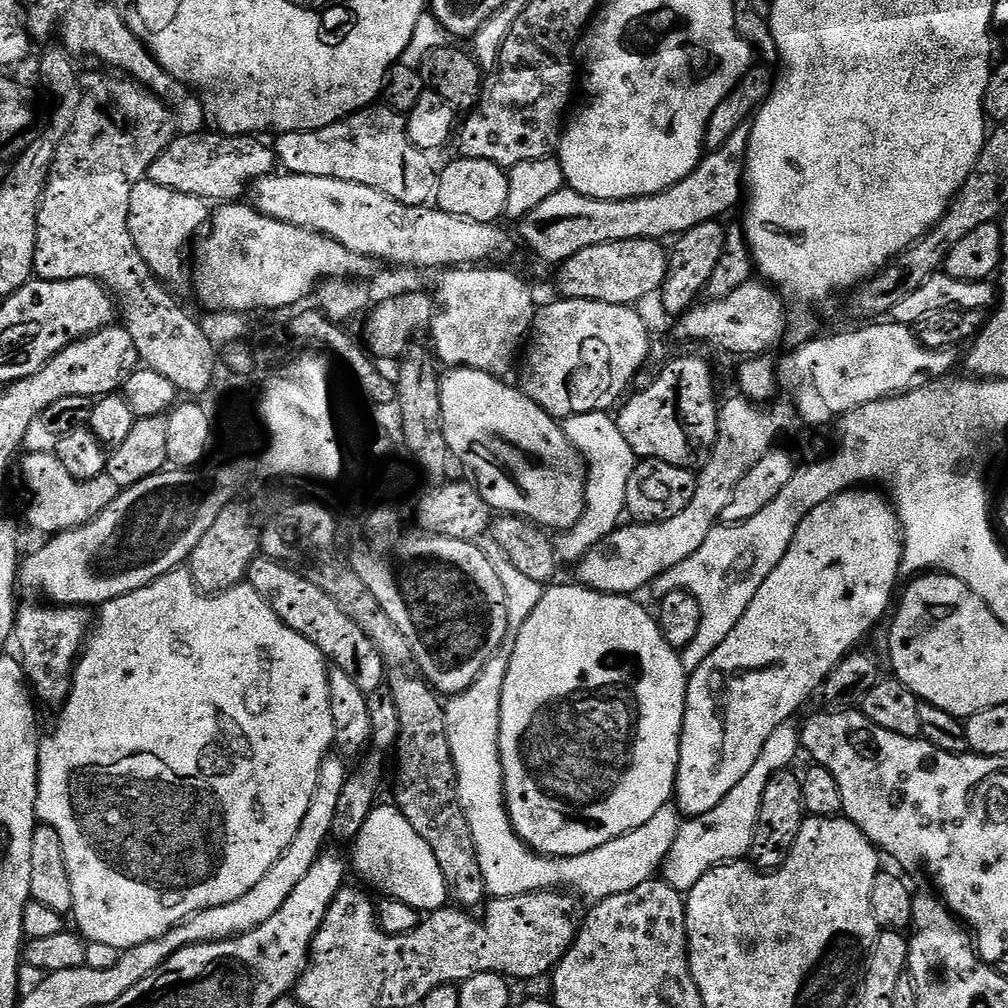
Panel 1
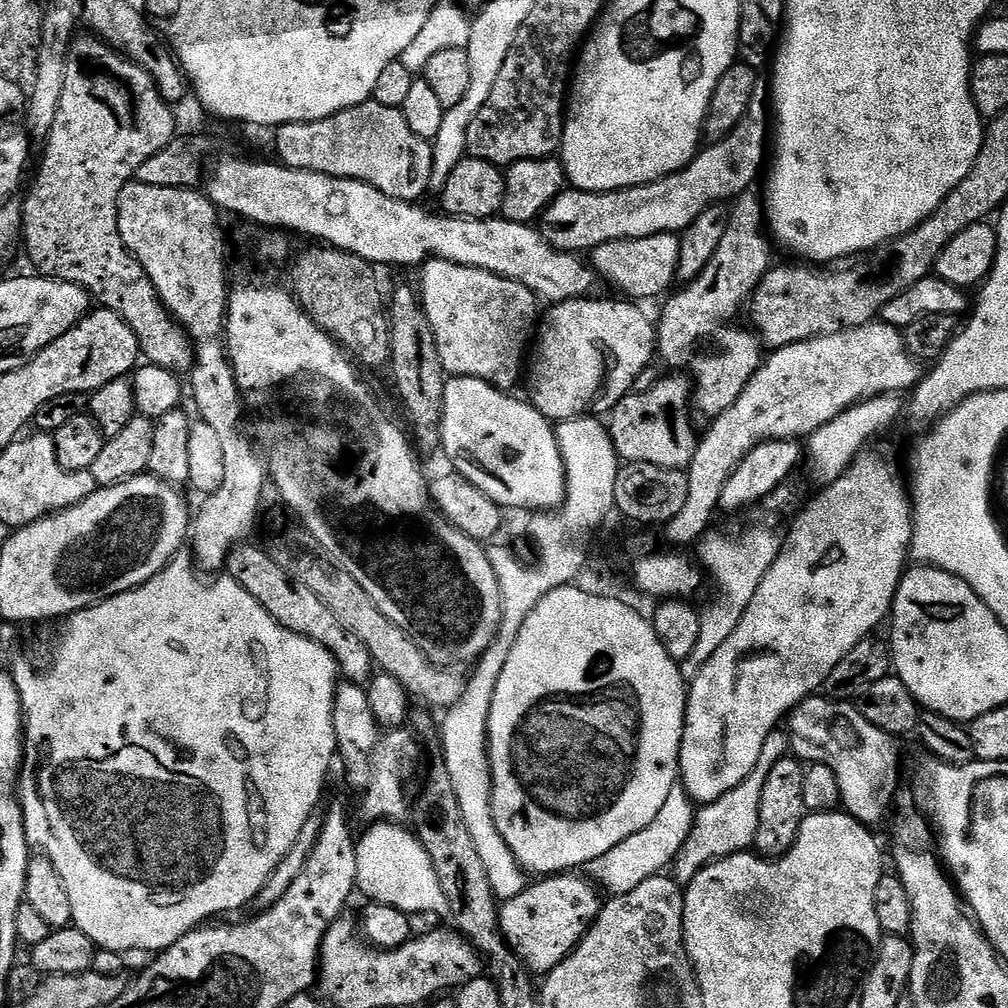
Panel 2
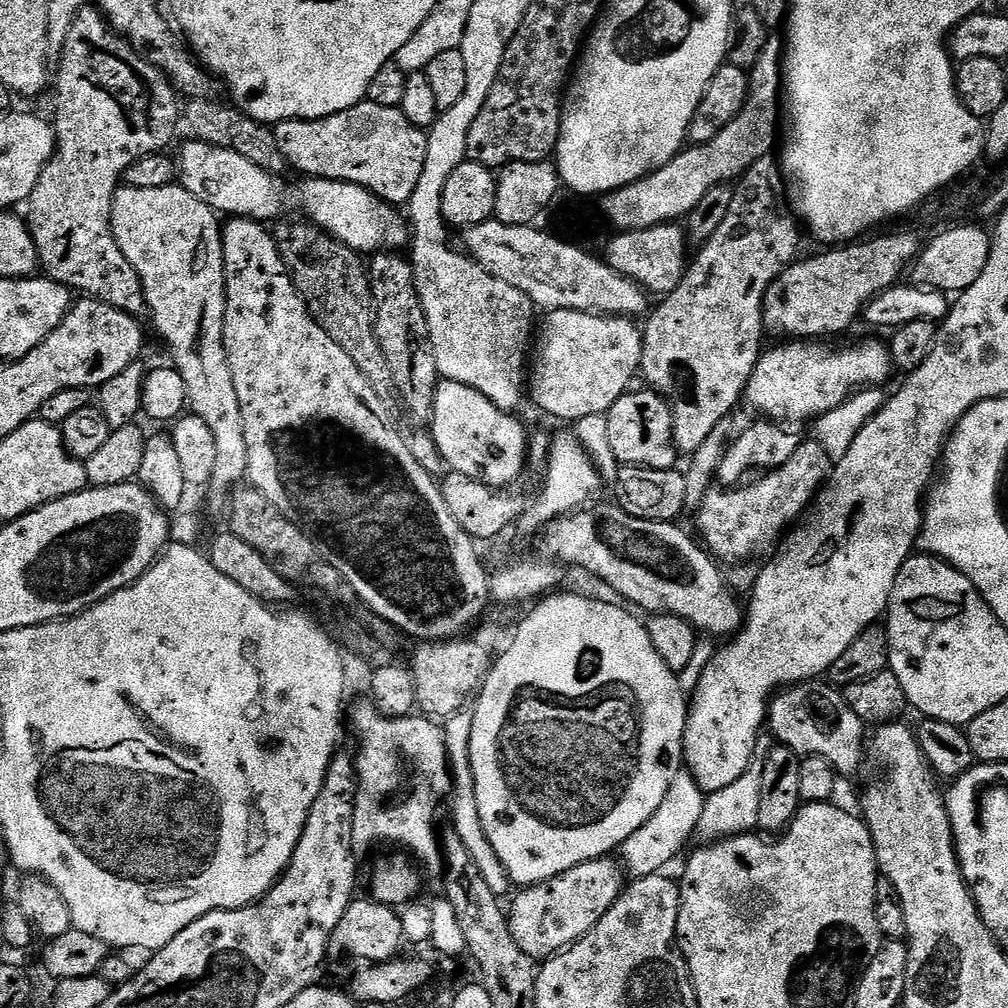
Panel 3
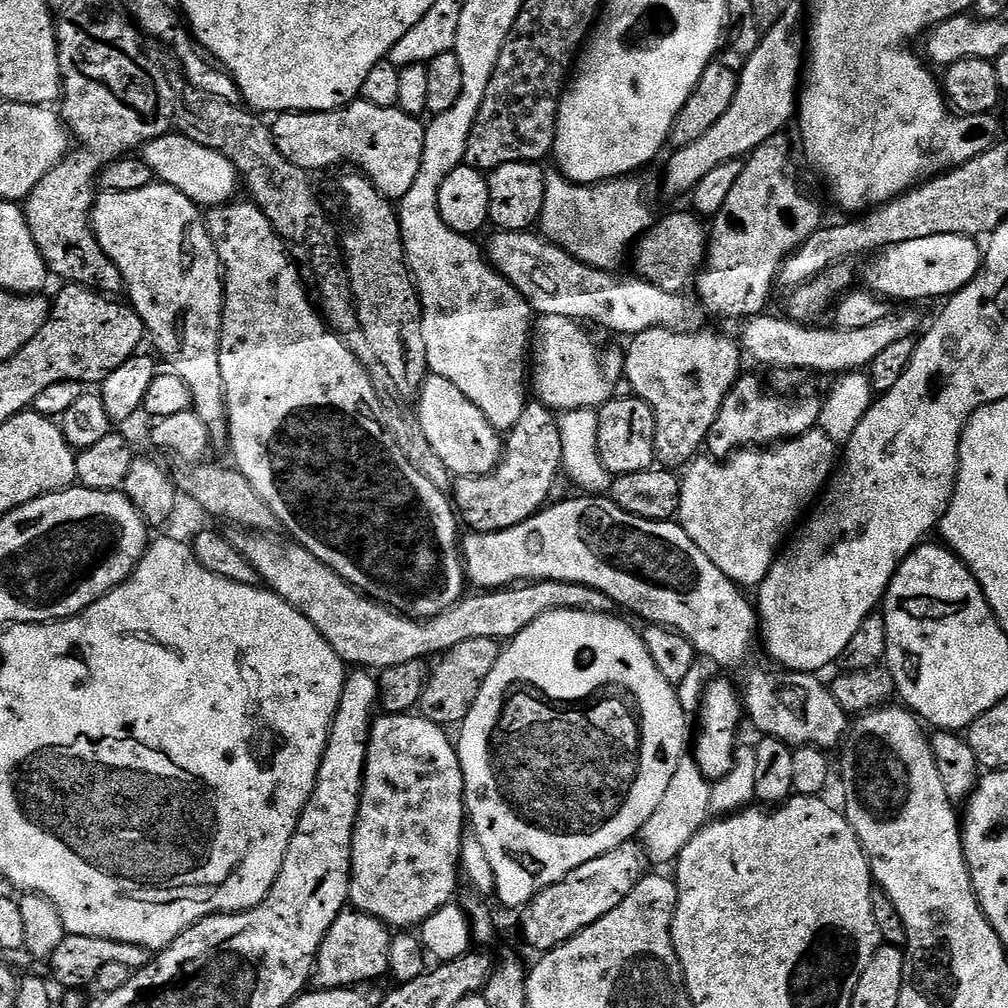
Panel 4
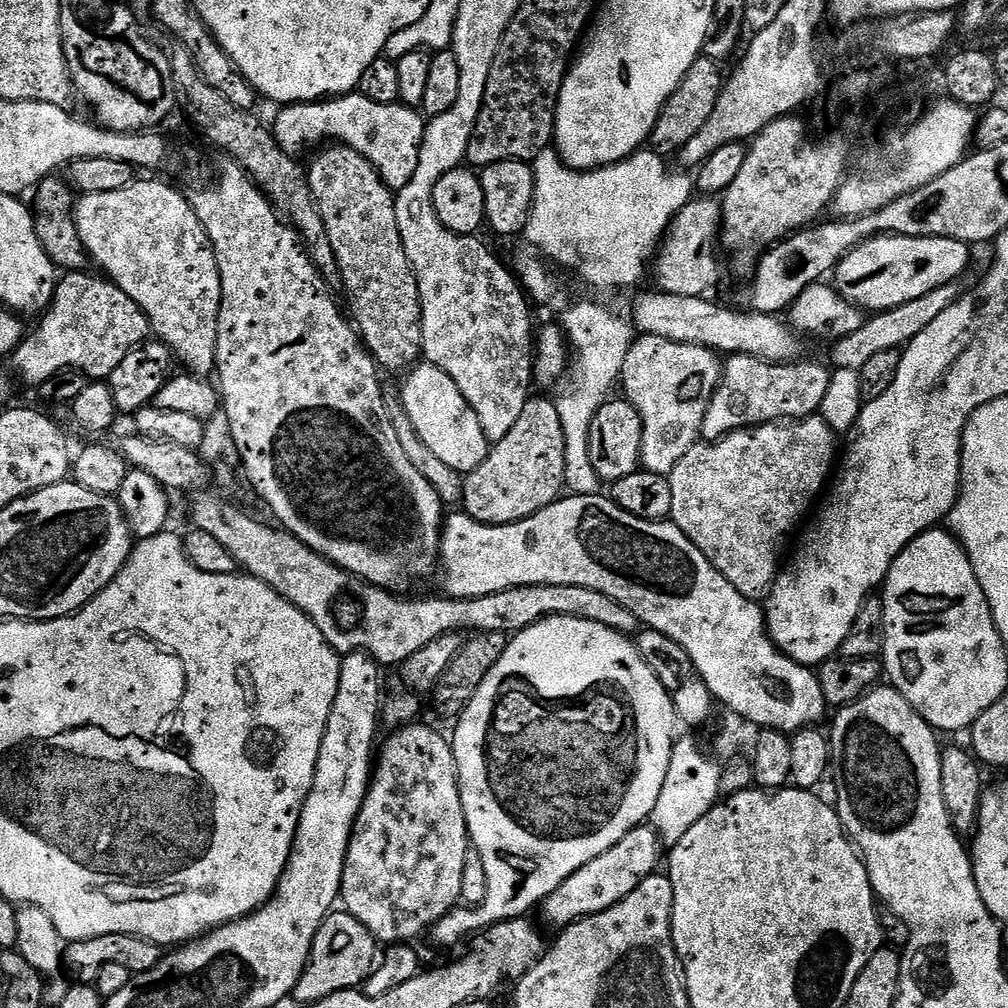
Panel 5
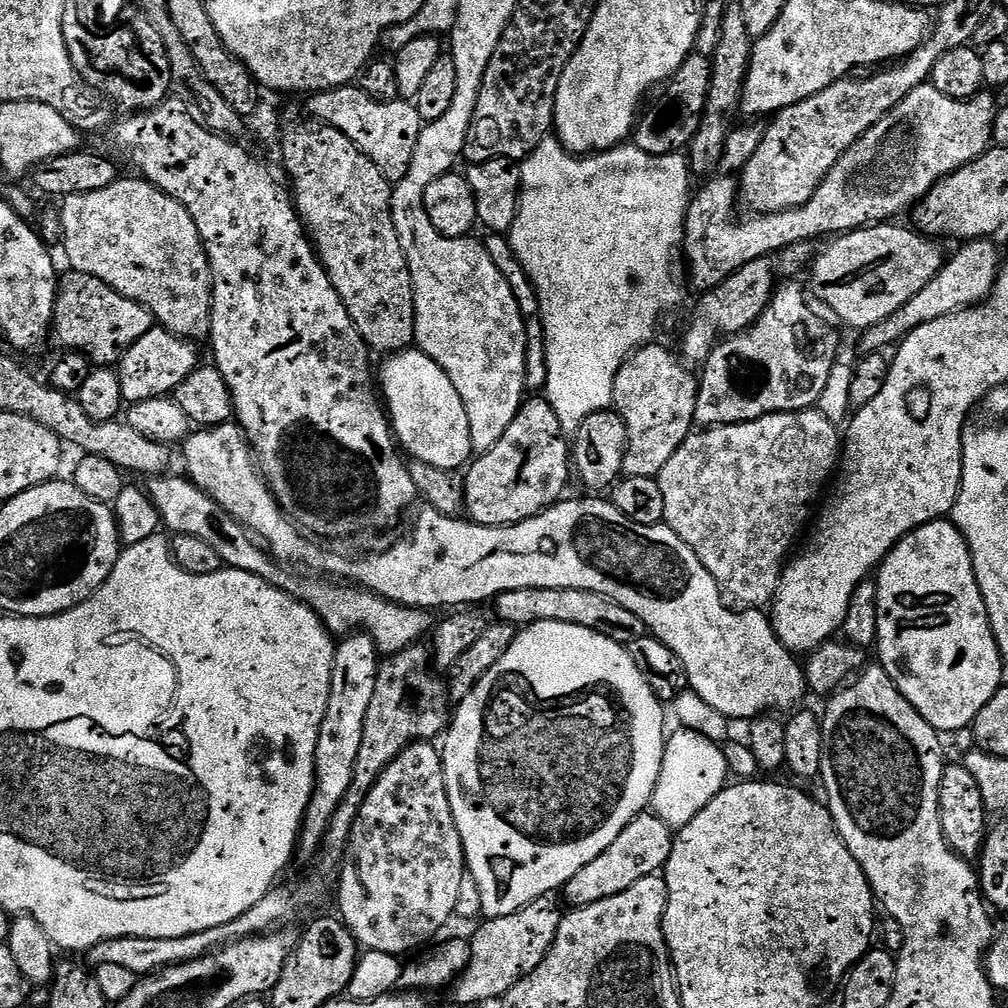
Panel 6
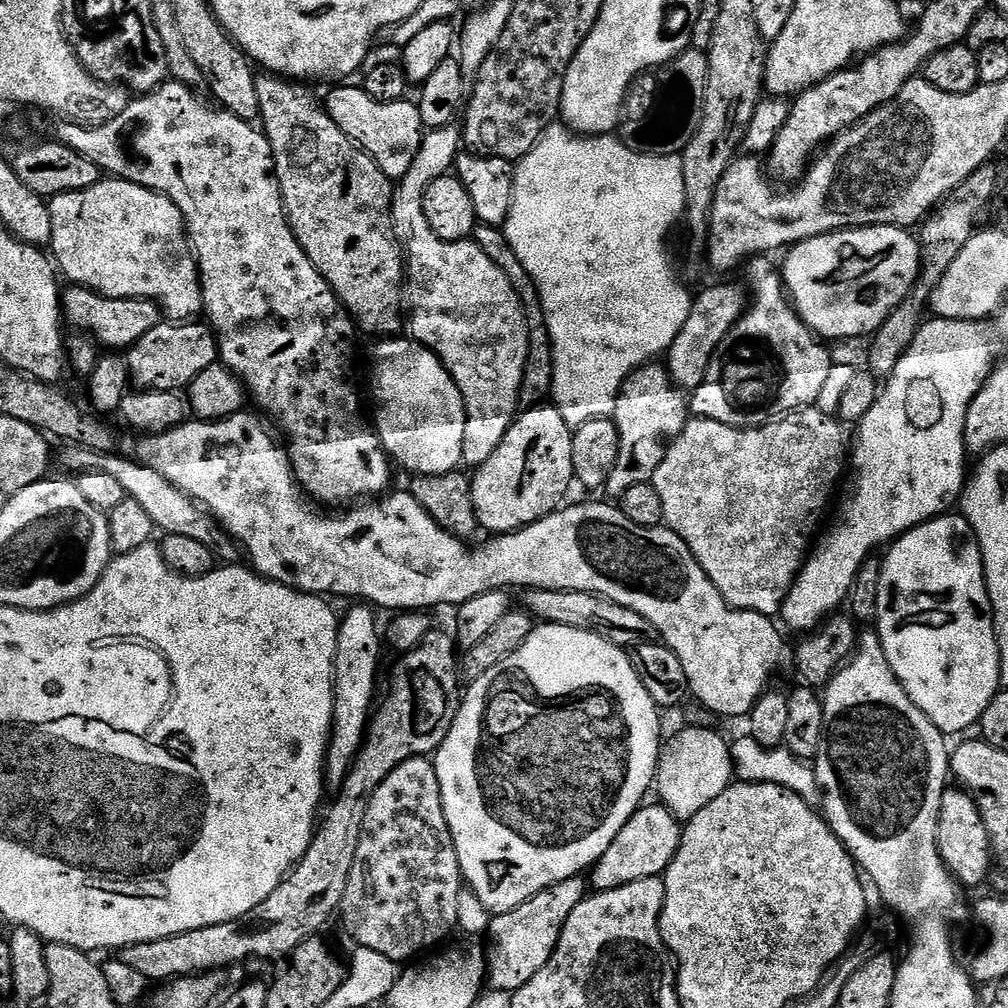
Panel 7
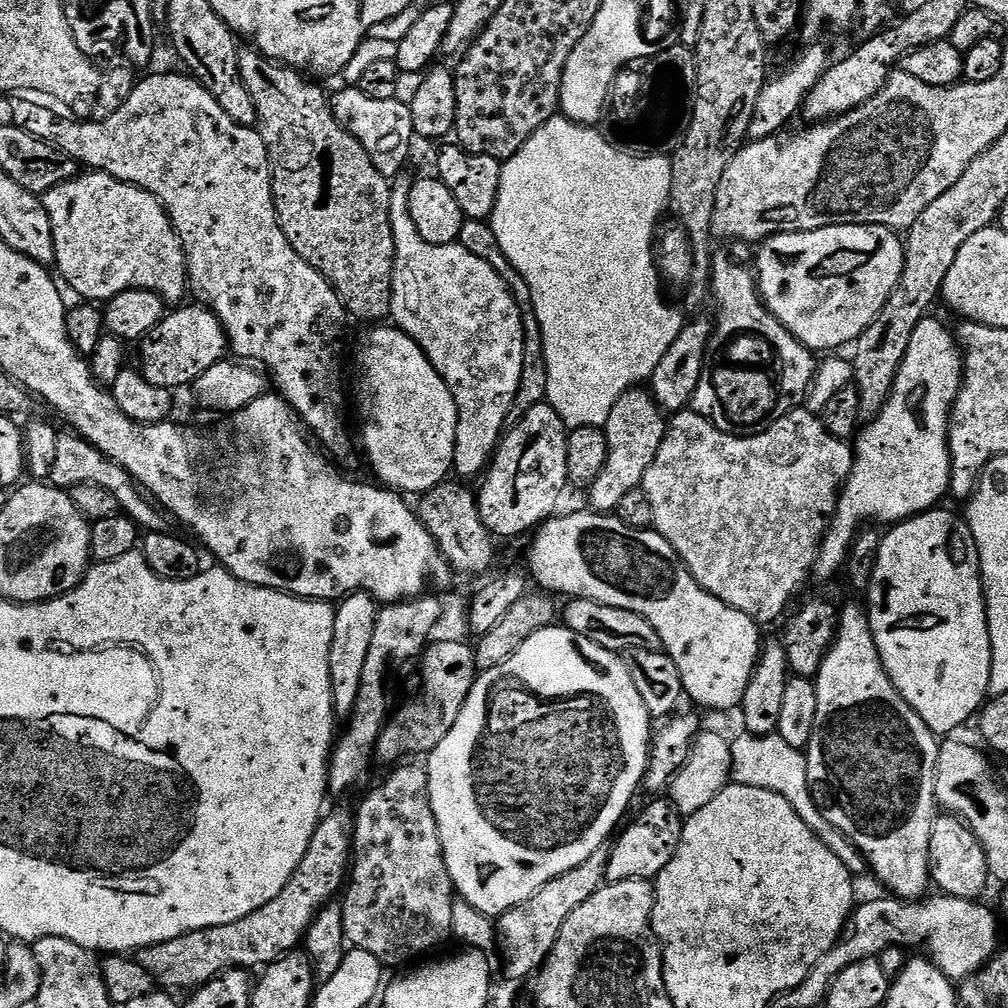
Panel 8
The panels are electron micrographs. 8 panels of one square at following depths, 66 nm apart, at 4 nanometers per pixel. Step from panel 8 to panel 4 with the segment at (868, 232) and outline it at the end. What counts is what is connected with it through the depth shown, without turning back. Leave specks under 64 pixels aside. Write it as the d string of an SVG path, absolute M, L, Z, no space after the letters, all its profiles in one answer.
M934 234L934 238L914 238L910 242L894 244L891 248L883 249L879 253L876 265L868 272L867 287L877 296L896 300L928 300L931 296L947 298L953 296L980 274L980 265L984 263L984 252L975 239L962 234Z

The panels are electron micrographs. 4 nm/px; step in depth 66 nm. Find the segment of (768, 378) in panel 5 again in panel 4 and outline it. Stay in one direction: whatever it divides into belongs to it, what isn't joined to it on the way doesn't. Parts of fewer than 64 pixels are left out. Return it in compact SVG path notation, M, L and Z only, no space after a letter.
M741 378L737 380L726 402L722 402L720 416L715 419L707 436L705 451L715 459L724 460L729 455L745 447L744 439L747 438L747 428L760 428L756 432L757 441L760 442L783 442L802 433L813 431L818 425L821 416L823 399L814 396L802 396L792 399L789 404L776 405L772 396L756 396L760 388L752 380Z

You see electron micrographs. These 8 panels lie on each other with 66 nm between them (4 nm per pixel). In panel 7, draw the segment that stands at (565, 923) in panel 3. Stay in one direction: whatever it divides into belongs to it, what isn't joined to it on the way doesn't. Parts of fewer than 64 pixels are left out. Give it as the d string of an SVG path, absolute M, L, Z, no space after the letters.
M650 804L641 806L628 819L618 838L614 838L610 850L606 850L606 854L592 865L590 884L595 891L618 890L618 886L630 886L630 882L638 882L642 878L663 877L670 862L674 862L674 854L678 854L680 845L681 821L663 804Z

